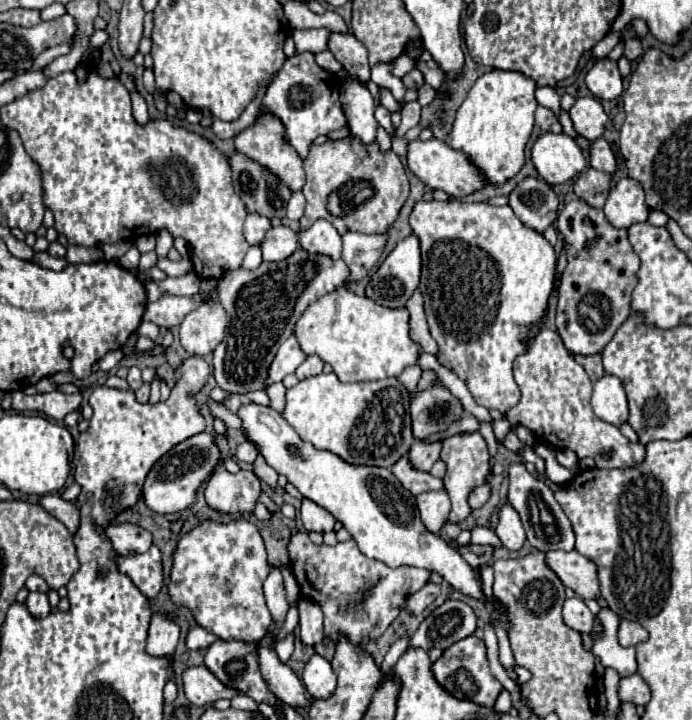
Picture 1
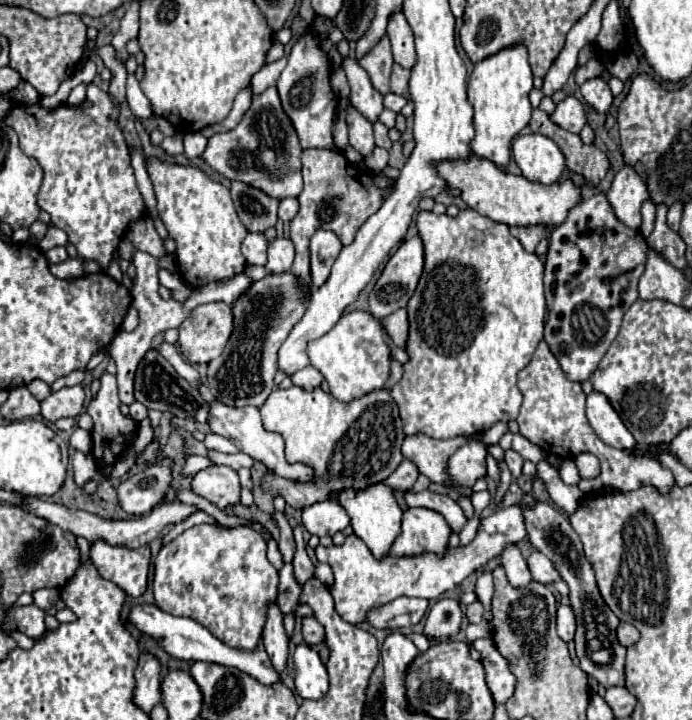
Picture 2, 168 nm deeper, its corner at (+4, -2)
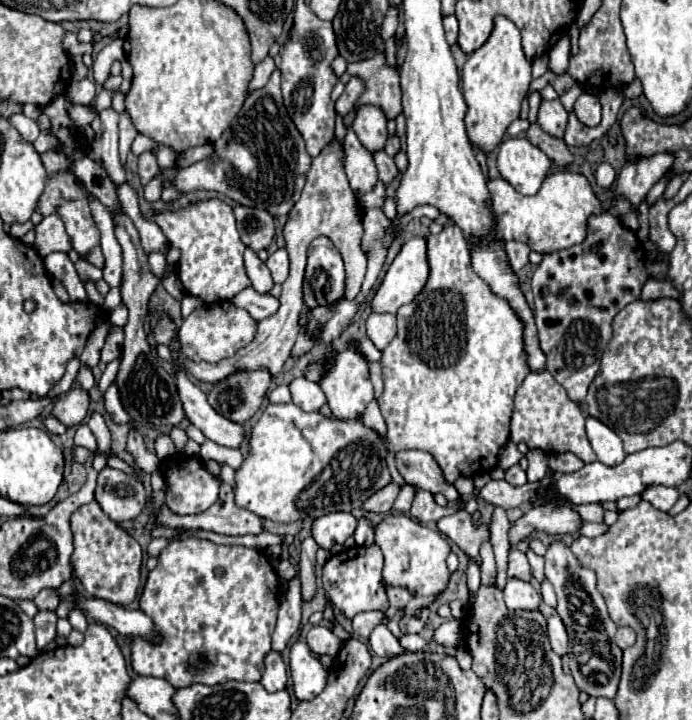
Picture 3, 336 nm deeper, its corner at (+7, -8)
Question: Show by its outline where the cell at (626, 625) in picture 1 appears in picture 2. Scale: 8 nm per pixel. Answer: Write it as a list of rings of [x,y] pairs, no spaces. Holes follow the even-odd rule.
[[[620,622],[620,626],[618,626],[618,642],[622,644],[622,646],[632,646],[634,642],[638,642],[638,638],[640,638],[640,632],[632,626],[632,624],[626,624],[626,622]]]

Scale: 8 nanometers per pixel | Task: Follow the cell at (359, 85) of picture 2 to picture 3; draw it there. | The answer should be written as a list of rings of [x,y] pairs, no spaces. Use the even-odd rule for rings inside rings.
[[[363,106],[357,112],[353,122],[353,132],[357,134],[359,142],[371,152],[379,152],[385,148],[387,142],[387,120],[385,114],[375,106]]]

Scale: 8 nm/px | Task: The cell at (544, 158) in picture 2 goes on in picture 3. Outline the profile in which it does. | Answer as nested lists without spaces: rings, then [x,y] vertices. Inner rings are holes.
[[[507,138],[499,144],[497,170],[521,194],[537,194],[551,160],[527,138]]]

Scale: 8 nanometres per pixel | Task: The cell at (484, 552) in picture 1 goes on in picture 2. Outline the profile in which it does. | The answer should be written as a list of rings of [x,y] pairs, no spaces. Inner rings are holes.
[[[518,506],[500,508],[492,516],[482,518],[478,526],[476,538],[468,546],[448,548],[444,554],[420,554],[414,558],[394,558],[386,556],[376,560],[366,544],[350,534],[342,546],[318,546],[316,558],[320,564],[330,564],[334,574],[334,584],[330,586],[330,594],[336,604],[336,612],[342,620],[350,624],[366,622],[370,610],[384,606],[400,596],[418,596],[418,598],[438,598],[442,592],[456,588],[464,578],[472,572],[482,572],[486,564],[496,558],[508,544],[518,544],[526,536],[524,518]]]

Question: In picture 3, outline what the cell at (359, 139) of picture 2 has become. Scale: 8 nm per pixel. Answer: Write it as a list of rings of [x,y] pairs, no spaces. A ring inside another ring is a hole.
[[[351,128],[345,136],[345,174],[357,198],[371,192],[377,184],[377,168],[373,156],[361,146]]]

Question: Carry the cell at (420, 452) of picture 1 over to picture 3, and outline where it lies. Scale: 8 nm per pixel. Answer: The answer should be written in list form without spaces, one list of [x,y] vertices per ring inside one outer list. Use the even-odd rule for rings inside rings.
[[[387,484],[385,488],[381,488],[379,492],[375,492],[375,496],[371,496],[371,500],[367,500],[365,504],[363,504],[363,510],[365,512],[381,512],[381,514],[385,514],[385,512],[389,512],[391,508],[393,508],[393,502],[395,502],[395,498],[397,498],[397,494],[399,494],[399,486],[397,484]]]

